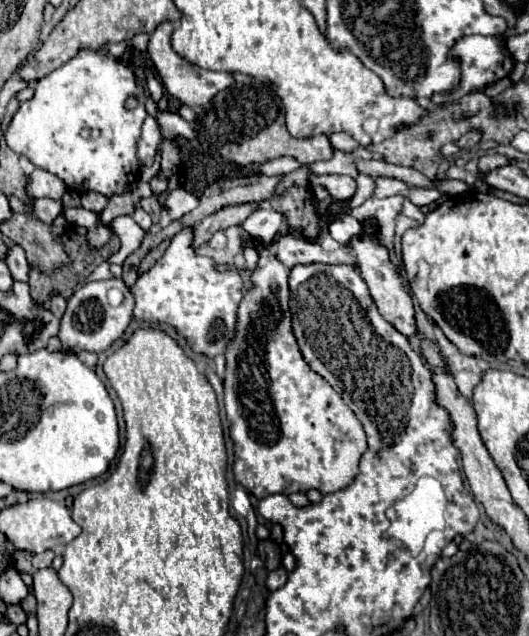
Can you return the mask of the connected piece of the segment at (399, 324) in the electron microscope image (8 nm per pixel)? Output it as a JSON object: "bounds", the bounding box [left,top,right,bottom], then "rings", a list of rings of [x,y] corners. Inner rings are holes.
{"bounds":[350,227,416,339],"rings":[[[366,227],[366,237],[354,239],[354,241],[350,243],[350,247],[352,247],[352,251],[354,251],[356,257],[358,257],[360,275],[362,275],[362,279],[366,281],[366,285],[368,285],[368,289],[370,289],[370,295],[374,297],[376,307],[378,307],[378,311],[382,313],[382,317],[384,317],[390,325],[394,325],[404,337],[414,339],[414,337],[416,337],[416,319],[414,319],[412,297],[404,291],[402,281],[400,281],[394,265],[392,265],[390,259],[388,259],[388,249],[384,249],[384,247],[378,245],[378,241],[374,239],[370,227]]]}

